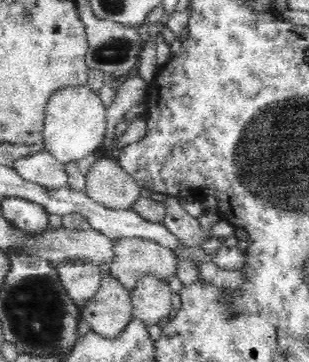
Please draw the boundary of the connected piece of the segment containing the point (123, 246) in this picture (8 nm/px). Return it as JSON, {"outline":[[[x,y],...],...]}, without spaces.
{"outline":[[[117,238],[112,245],[115,258],[111,274],[129,292],[142,276],[155,275],[169,282],[177,275],[179,262],[171,248],[147,238]]]}

